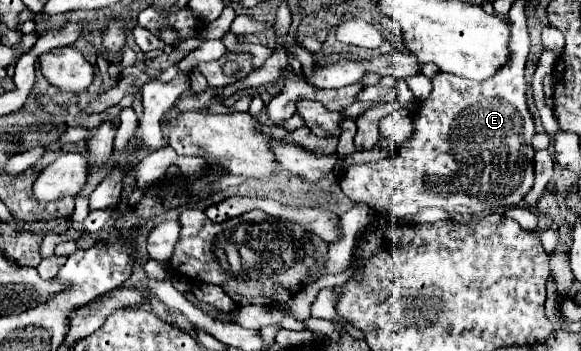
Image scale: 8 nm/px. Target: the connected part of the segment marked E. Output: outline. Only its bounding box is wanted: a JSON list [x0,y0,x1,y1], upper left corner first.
[342,17,534,219]

